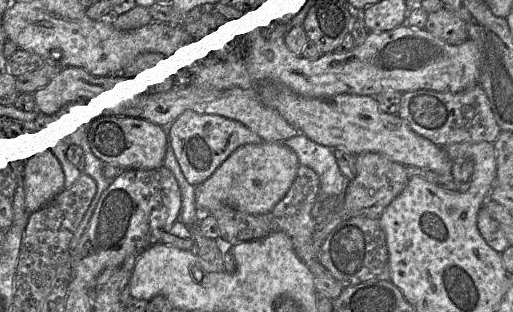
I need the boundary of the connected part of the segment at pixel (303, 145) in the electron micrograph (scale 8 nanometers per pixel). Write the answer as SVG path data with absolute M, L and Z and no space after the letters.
M302 133L286 139L283 143L296 153L301 165L310 167L319 177L319 192L312 209L312 217L315 218L321 203L327 197L345 193L349 180L339 170L330 147L318 144Z

